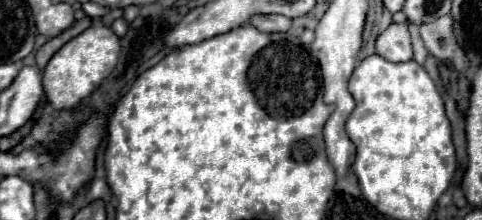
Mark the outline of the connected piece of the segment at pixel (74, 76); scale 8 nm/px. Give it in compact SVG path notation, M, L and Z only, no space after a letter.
M103 23L91 25L81 35L65 43L47 63L43 71L43 87L49 103L55 109L75 107L93 89L97 89L99 83L115 69L117 59L119 59L119 37L113 33L113 29Z

